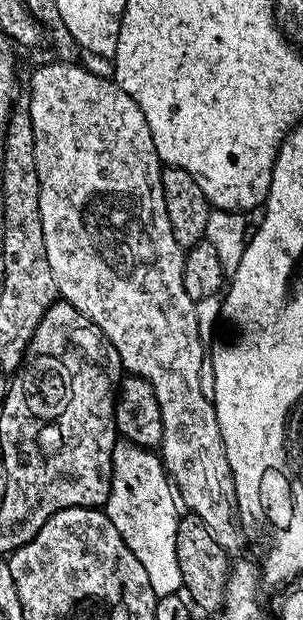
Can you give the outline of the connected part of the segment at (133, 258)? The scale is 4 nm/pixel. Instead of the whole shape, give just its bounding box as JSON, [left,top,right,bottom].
[28,63,247,551]

